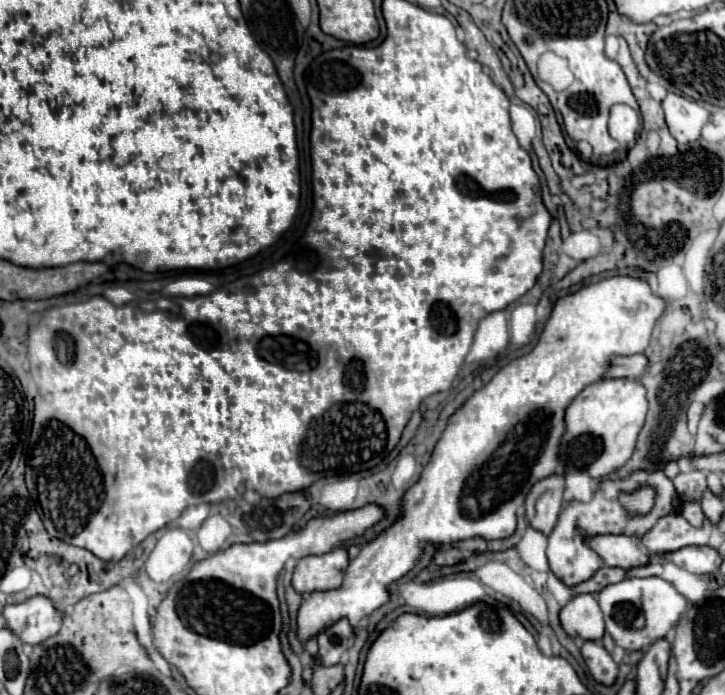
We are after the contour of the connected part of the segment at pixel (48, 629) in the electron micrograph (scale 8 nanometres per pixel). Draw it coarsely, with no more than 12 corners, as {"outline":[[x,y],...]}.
{"outline":[[45,595],[7,605],[5,627],[29,645],[53,637],[63,613]]}

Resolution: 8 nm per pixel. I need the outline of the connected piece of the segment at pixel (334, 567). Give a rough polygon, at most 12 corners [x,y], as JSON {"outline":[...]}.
{"outline":[[345,547],[303,557],[293,571],[301,595],[337,589],[349,555]]}

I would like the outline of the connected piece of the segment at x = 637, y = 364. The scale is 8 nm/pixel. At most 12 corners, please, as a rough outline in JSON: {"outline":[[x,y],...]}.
{"outline":[[643,353],[613,359],[605,377],[643,375],[649,359]]}

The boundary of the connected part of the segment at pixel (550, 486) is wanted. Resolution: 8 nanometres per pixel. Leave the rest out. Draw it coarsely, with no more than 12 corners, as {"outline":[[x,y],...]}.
{"outline":[[563,473],[533,485],[531,527],[551,533],[563,507]]}

